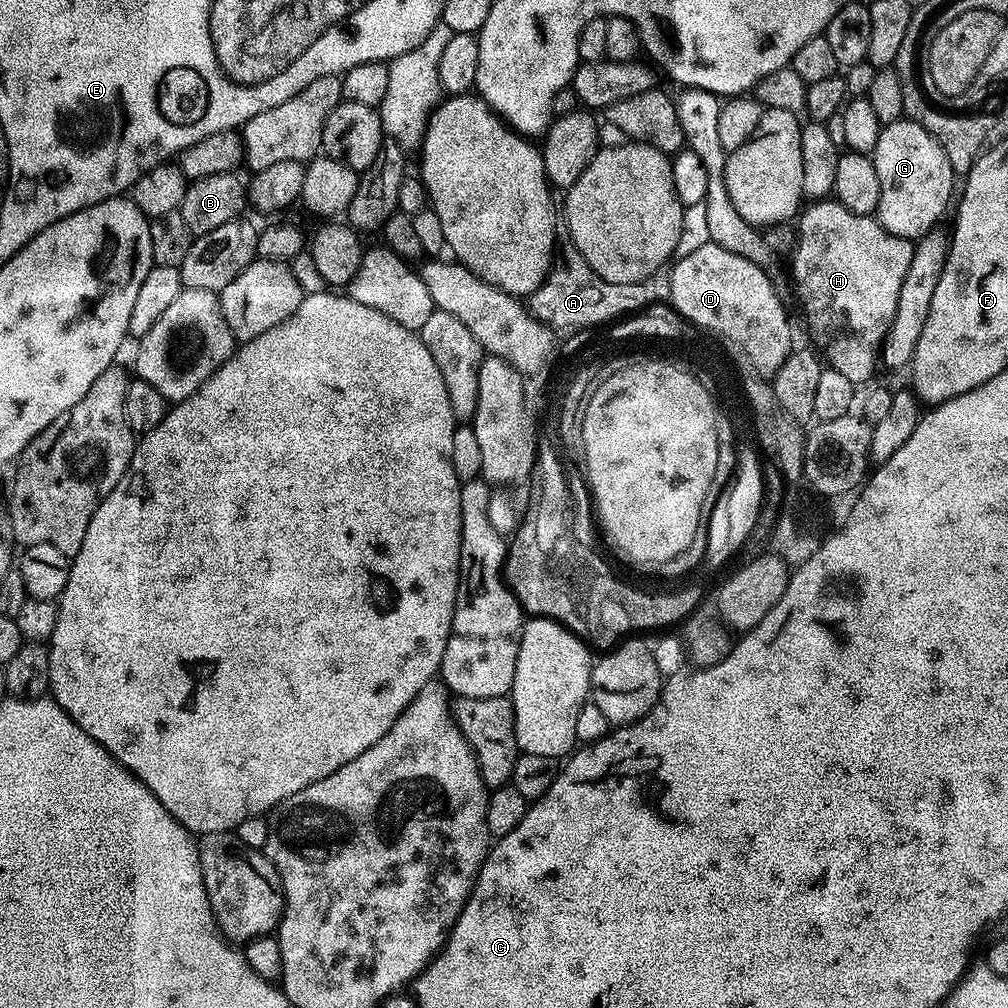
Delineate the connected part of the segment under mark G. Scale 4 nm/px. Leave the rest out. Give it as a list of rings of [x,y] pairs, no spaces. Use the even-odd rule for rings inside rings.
[[[907,118],[883,125],[876,148],[870,153],[874,170],[878,170],[878,206],[875,219],[890,234],[917,241],[933,231],[954,200],[952,187],[957,187],[958,176],[952,171],[946,150],[918,122]]]

